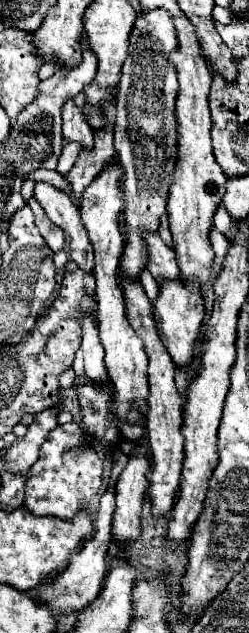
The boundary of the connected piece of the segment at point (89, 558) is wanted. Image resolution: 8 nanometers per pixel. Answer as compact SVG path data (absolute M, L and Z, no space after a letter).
M115 449L109 485L107 485L107 491L101 497L99 511L97 511L97 519L95 519L95 525L97 525L95 535L83 545L81 553L75 553L71 557L69 567L51 585L41 587L39 599L43 603L47 603L51 607L51 611L53 611L53 615L57 615L57 617L59 615L67 615L71 611L85 609L91 601L95 601L95 597L99 595L99 591L103 587L103 581L105 581L105 575L107 575L107 549L109 549L109 543L111 543L111 537L113 537L111 535L111 519L113 519L113 511L115 511L115 483L117 483L119 475L123 473L127 461L129 461L129 455L123 453L121 449Z

